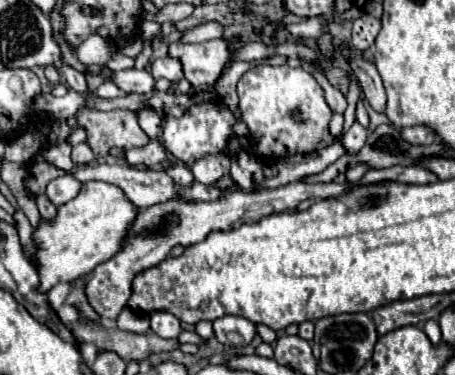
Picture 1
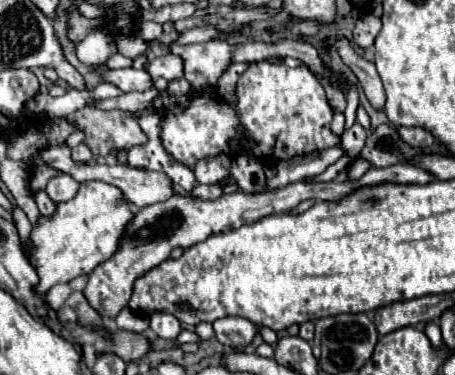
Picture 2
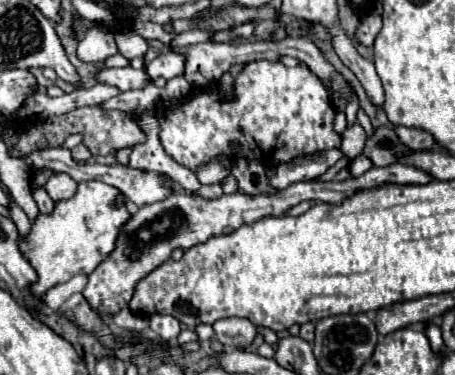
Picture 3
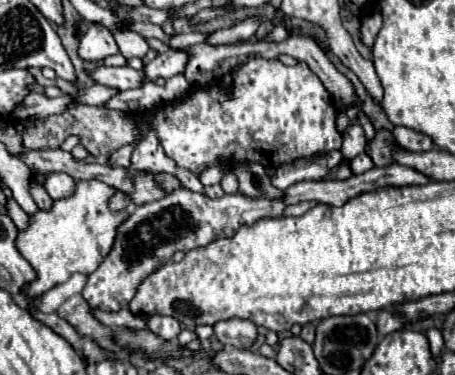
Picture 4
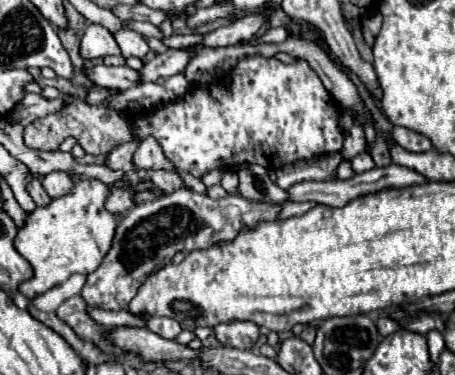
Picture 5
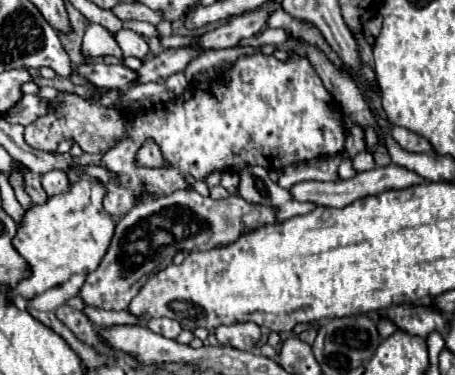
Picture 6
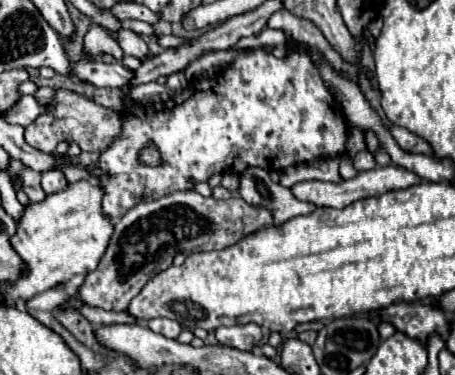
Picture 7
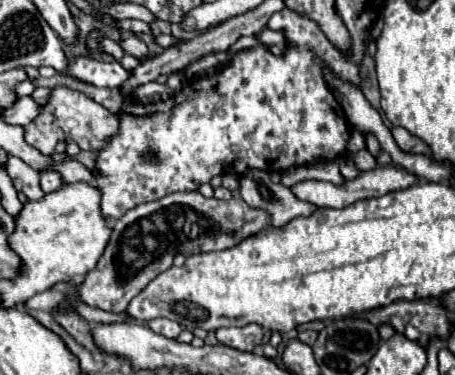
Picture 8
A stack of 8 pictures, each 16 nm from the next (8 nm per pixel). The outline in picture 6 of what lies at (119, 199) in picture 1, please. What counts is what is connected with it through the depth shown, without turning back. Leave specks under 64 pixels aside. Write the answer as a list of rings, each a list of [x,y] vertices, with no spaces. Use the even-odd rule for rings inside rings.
[[[78,180],[72,188],[60,196],[52,196],[46,204],[34,206],[26,212],[24,222],[18,226],[18,234],[12,240],[14,248],[32,268],[32,276],[22,280],[10,298],[24,296],[26,300],[64,284],[72,274],[90,274],[98,268],[100,260],[108,252],[114,236],[116,220],[102,206],[106,186],[98,180]]]

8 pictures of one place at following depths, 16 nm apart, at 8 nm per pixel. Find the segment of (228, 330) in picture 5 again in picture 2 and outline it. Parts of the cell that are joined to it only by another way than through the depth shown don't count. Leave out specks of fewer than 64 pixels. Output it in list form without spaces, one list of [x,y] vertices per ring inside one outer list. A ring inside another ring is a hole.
[[[226,316],[214,322],[214,334],[218,338],[218,342],[222,342],[228,348],[244,348],[252,342],[252,338],[256,336],[256,326],[246,320],[246,318],[238,318],[238,316]]]

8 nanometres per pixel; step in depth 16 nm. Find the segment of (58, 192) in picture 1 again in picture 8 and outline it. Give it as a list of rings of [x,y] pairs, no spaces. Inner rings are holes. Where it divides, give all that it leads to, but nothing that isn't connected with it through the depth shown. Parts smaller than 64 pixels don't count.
[[[44,172],[40,184],[42,184],[44,192],[54,192],[54,190],[60,190],[66,182],[64,182],[60,172]]]

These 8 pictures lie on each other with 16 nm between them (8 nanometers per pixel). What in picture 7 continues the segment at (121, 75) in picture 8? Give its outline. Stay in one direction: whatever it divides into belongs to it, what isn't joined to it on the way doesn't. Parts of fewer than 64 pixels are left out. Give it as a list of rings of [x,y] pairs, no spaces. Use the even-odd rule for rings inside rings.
[[[82,58],[82,62],[72,64],[72,74],[80,76],[82,80],[98,86],[98,88],[128,88],[134,72],[124,68],[122,64],[104,64],[94,62],[90,58]]]

